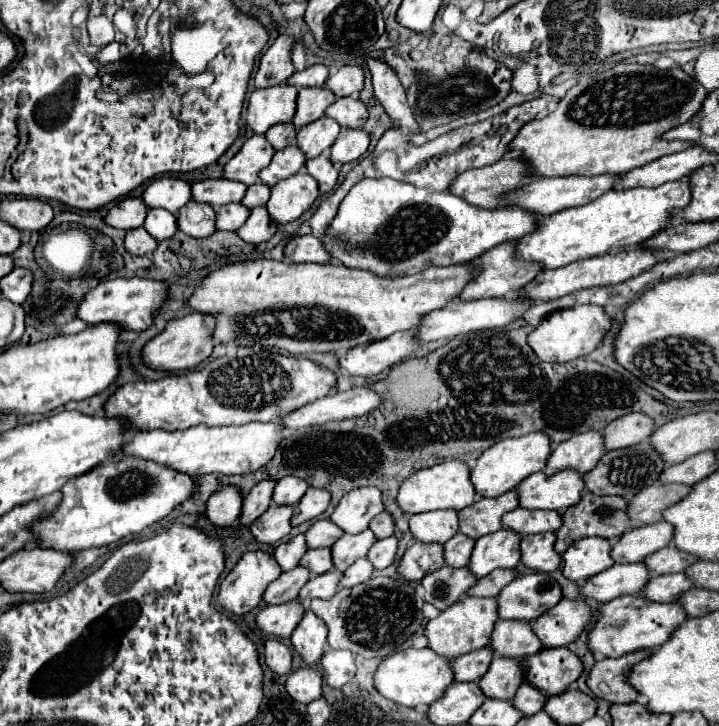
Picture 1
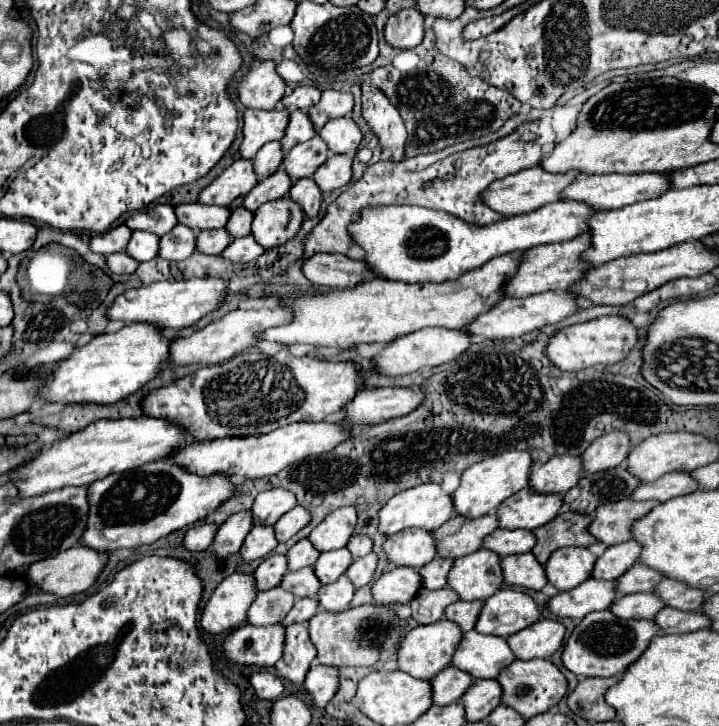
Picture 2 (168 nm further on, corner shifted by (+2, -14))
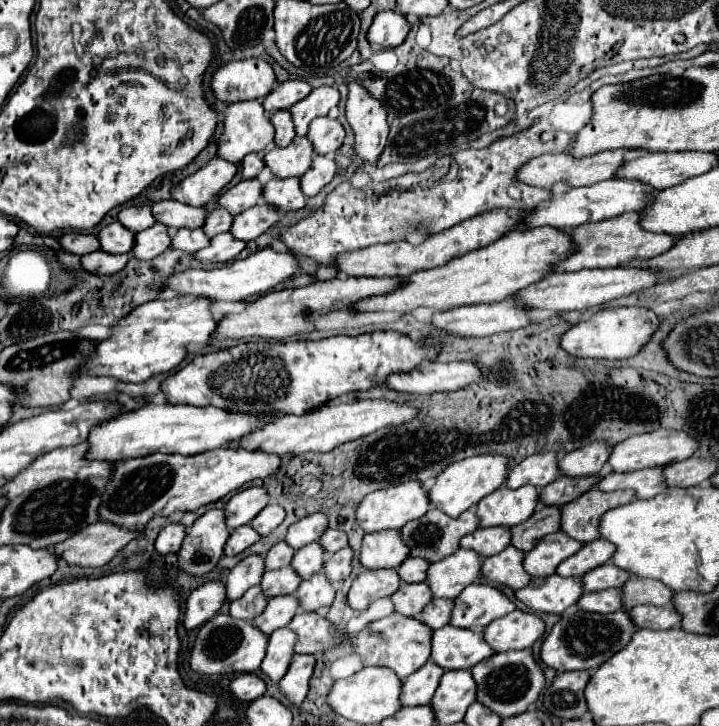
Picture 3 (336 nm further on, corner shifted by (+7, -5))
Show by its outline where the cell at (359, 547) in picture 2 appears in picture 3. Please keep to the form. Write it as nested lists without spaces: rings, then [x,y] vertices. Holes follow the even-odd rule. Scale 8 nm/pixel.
[[[327,529],[327,531],[321,535],[319,545],[325,549],[327,555],[331,555],[331,553],[339,551],[341,547],[347,547],[347,535],[341,533],[341,531],[337,531],[337,529]]]

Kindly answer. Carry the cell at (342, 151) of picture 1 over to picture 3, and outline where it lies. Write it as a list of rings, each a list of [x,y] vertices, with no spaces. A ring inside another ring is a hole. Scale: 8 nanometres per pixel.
[[[313,155],[313,163],[307,173],[301,177],[301,191],[305,197],[317,195],[335,175],[337,167],[329,155]]]

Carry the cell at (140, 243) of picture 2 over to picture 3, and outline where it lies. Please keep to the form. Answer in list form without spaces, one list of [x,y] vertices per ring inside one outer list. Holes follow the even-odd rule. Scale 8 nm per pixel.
[[[119,221],[109,223],[101,231],[97,231],[97,239],[101,251],[107,253],[129,253],[129,249],[133,247],[133,233],[125,229]]]

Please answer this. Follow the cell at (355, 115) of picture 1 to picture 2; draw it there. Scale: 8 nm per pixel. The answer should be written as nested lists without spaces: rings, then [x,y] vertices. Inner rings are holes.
[[[346,116],[326,122],[318,134],[328,144],[328,148],[336,154],[354,156],[362,142],[362,132],[360,132],[358,124]]]

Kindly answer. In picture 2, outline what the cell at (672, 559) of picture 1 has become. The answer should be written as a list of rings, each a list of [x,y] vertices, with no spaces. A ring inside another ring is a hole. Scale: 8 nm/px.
[[[634,564],[616,582],[618,582],[620,594],[636,594],[636,592],[652,592],[654,586],[658,586],[660,580],[662,580],[662,574],[650,570],[642,564]]]

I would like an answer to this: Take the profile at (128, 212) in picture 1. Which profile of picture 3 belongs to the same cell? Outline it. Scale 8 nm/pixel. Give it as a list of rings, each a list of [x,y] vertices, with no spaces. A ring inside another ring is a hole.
[[[65,233],[59,237],[59,243],[61,243],[63,251],[79,255],[79,257],[99,249],[99,241],[91,233]]]

